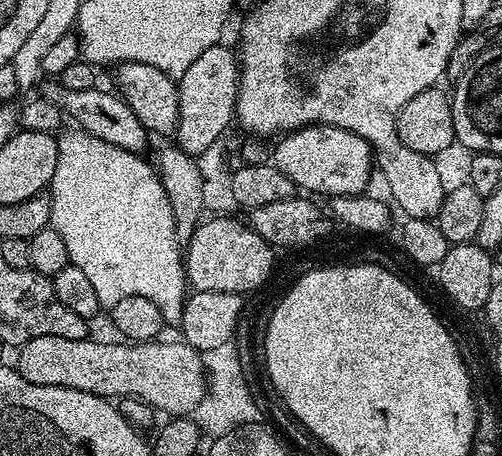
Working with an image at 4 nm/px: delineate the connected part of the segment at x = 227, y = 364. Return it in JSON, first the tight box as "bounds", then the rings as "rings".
{"bounds":[194,339,264,439],"rings":[[[233,339],[218,345],[217,348],[204,351],[201,359],[208,374],[206,392],[194,412],[201,434],[208,439],[217,439],[238,427],[259,424],[263,420],[261,417],[264,413],[249,391],[248,383],[242,373],[241,357],[238,355],[236,341]]]}

